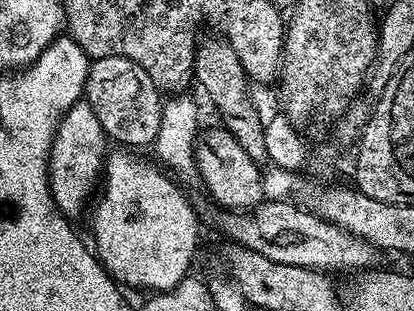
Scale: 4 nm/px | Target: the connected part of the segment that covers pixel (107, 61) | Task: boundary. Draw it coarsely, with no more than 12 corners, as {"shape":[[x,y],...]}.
{"shape":[[89,63],[84,98],[111,141],[159,139],[164,98],[138,63]]}

